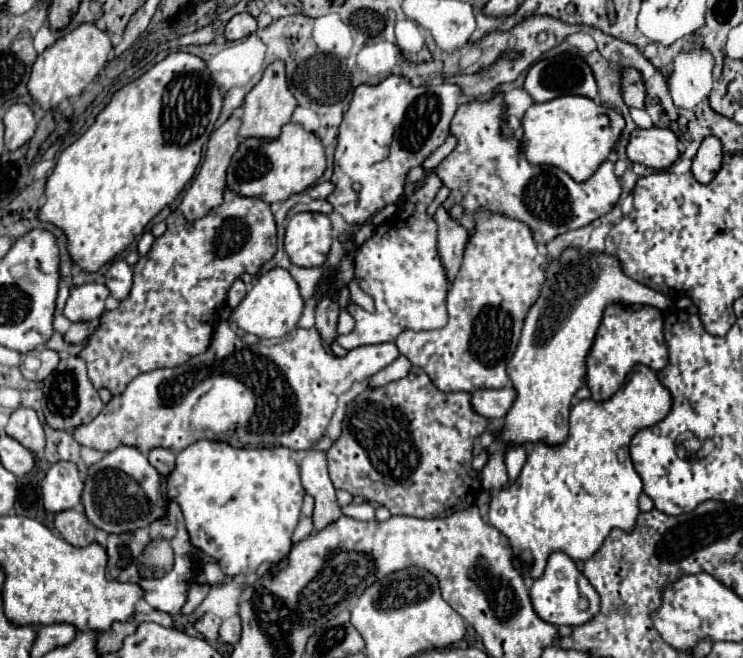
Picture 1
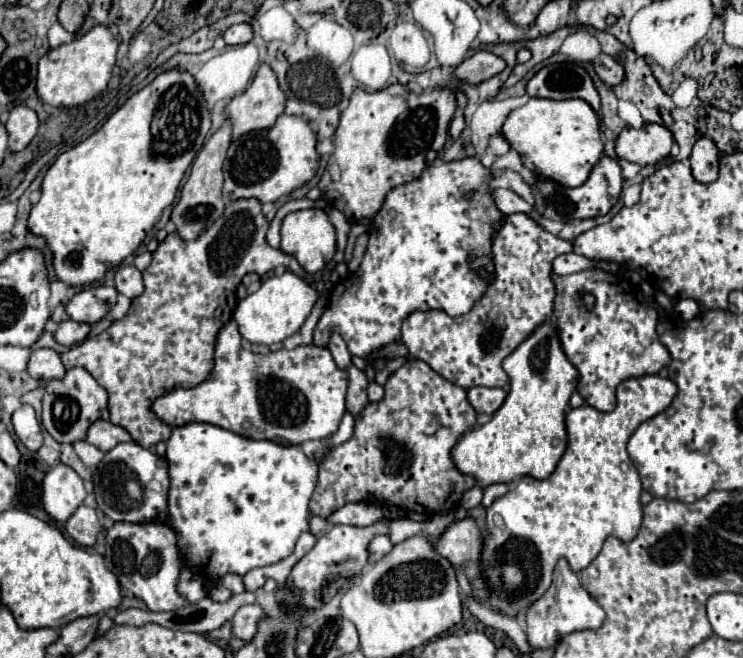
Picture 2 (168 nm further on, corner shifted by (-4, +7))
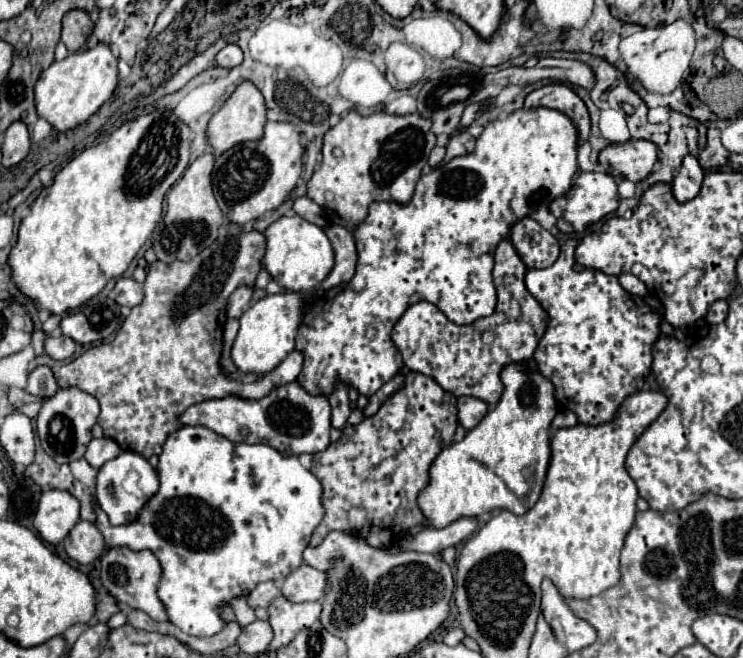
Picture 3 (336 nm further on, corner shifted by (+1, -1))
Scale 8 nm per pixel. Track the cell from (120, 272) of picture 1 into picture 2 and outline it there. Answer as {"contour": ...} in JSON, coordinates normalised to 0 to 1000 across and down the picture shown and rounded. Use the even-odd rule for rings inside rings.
{"contour":[[[162,403],[156,409],[156,418],[153,418],[153,430],[156,430],[156,439],[159,445],[180,454],[186,451],[191,442],[194,442],[194,433],[191,433],[191,415],[180,406],[180,403]]]}

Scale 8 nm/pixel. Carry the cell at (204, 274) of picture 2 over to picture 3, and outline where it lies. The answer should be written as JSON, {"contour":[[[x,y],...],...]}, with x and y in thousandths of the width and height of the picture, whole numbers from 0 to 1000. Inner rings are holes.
{"contour":[[[300,342],[295,348],[292,366],[268,384],[252,400],[222,403],[217,397],[203,400],[195,436],[195,454],[179,467],[176,479],[168,485],[157,512],[149,521],[133,521],[114,533],[96,552],[82,555],[74,564],[77,585],[82,591],[104,588],[133,609],[136,631],[131,643],[136,646],[141,664],[155,667],[163,682],[182,685],[201,698],[203,691],[217,691],[225,661],[236,658],[246,646],[241,643],[244,628],[271,609],[300,606],[311,600],[324,600],[332,606],[351,606],[365,591],[386,585],[392,579],[392,543],[386,543],[367,567],[357,570],[349,579],[322,573],[311,576],[297,561],[297,533],[300,533],[300,491],[306,485],[306,454],[308,448],[330,433],[343,436],[349,418],[349,400],[357,384],[357,357],[349,351],[327,354],[322,342]]]}

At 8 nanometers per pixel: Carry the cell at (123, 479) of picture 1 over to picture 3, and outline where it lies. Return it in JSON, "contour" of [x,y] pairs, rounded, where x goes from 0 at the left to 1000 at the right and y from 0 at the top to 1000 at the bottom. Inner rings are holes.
{"contour":[[[166,685],[160,695],[144,701],[133,713],[133,722],[131,722],[131,749],[128,752],[131,752],[131,761],[136,761],[136,774],[144,780],[144,786],[147,786],[147,792],[152,798],[166,798],[166,795],[179,792],[184,786],[184,780],[190,777],[190,771],[195,767],[195,761],[198,761],[198,752],[190,749],[190,746],[184,752],[176,752],[174,746],[168,746],[166,737],[168,737],[168,728],[171,728],[171,719],[174,716],[190,719],[190,728],[192,728],[190,743],[195,743],[195,737],[198,737],[195,731],[206,731],[206,725],[209,725],[209,716],[198,704],[198,698],[190,695],[187,688],[179,688],[179,685]]]}

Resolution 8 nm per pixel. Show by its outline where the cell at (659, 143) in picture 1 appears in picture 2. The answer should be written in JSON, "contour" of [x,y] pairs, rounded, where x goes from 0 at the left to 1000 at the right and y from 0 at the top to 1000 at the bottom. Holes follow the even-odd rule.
{"contour":[[[869,187],[864,196],[843,193],[829,214],[829,233],[832,239],[859,251],[880,251],[902,236],[904,217],[907,208],[899,193]]]}

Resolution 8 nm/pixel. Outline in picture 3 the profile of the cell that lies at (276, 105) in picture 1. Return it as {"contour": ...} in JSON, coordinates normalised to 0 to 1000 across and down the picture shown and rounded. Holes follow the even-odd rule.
{"contour":[[[335,123],[319,129],[319,135],[311,141],[311,147],[297,160],[297,166],[284,178],[279,190],[279,217],[284,220],[287,236],[295,239],[297,233],[303,233],[319,217],[349,214],[354,208],[354,193],[359,187],[357,172],[359,172],[359,163],[357,163],[351,138]]]}

